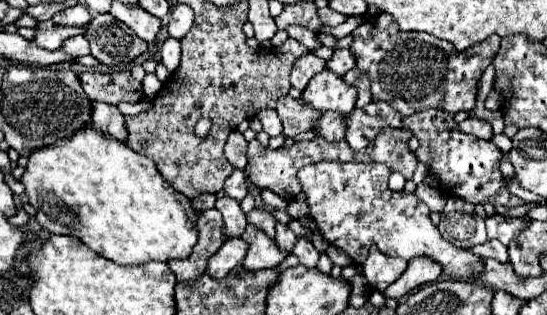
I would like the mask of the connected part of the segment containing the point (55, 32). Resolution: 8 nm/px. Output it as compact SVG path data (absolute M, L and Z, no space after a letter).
M43 21L37 29L37 35L35 35L35 43L43 49L59 49L69 37L75 37L75 35L83 35L87 31L87 25L83 27L63 27L63 25L55 25L53 21Z

